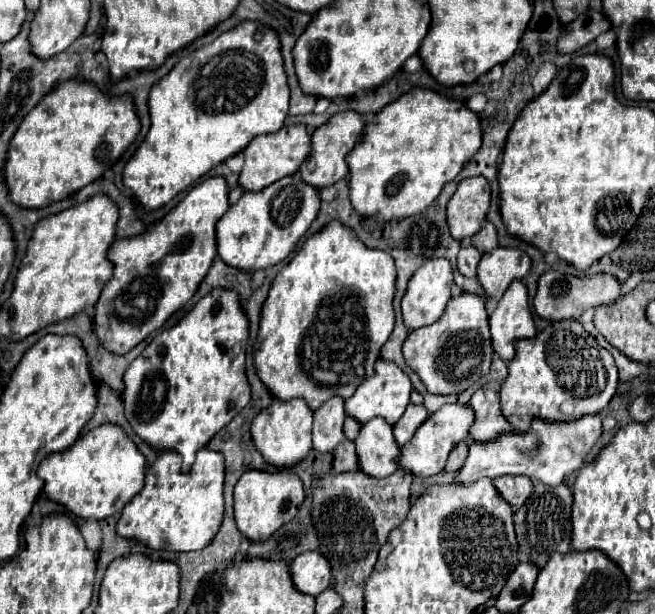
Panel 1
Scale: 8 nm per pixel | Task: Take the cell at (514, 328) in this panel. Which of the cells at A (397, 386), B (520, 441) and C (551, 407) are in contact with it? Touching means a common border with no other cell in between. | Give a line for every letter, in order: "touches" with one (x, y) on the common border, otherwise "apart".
A: apart
B: apart
C: touches (518, 341)

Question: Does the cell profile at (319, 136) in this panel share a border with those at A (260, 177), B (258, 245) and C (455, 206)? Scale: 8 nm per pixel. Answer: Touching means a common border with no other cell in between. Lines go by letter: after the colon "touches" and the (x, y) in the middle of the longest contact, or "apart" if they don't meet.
A: touches (308, 153)
B: touches (307, 182)
C: apart

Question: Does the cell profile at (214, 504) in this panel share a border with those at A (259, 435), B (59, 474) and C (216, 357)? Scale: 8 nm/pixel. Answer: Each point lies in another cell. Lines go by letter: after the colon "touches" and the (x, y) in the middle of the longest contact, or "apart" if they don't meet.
A: apart
B: touches (137, 492)
C: touches (181, 457)

